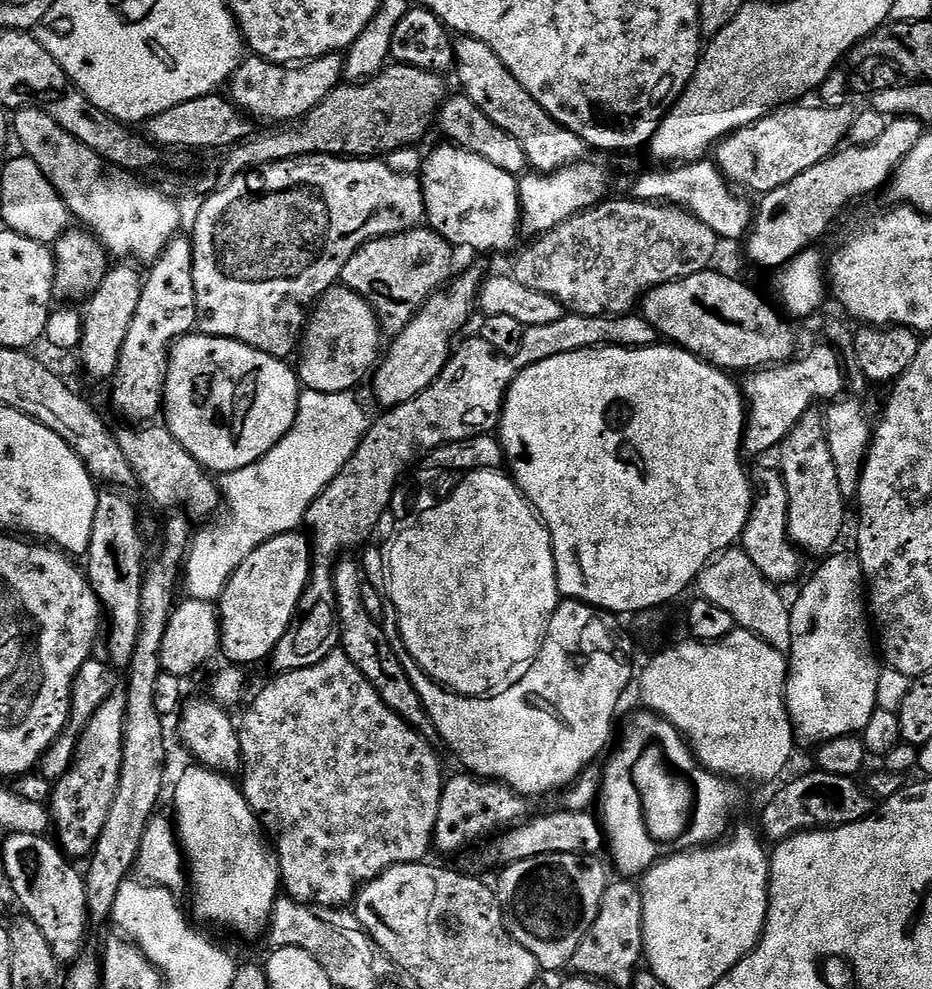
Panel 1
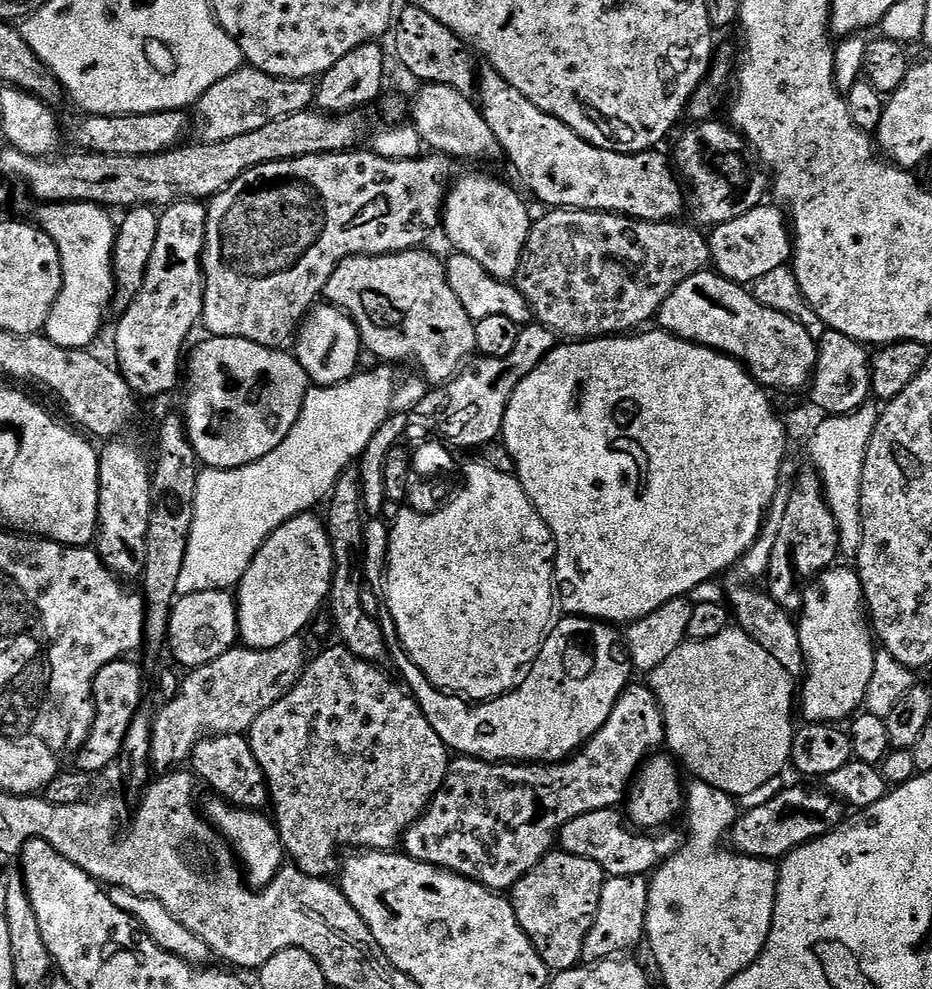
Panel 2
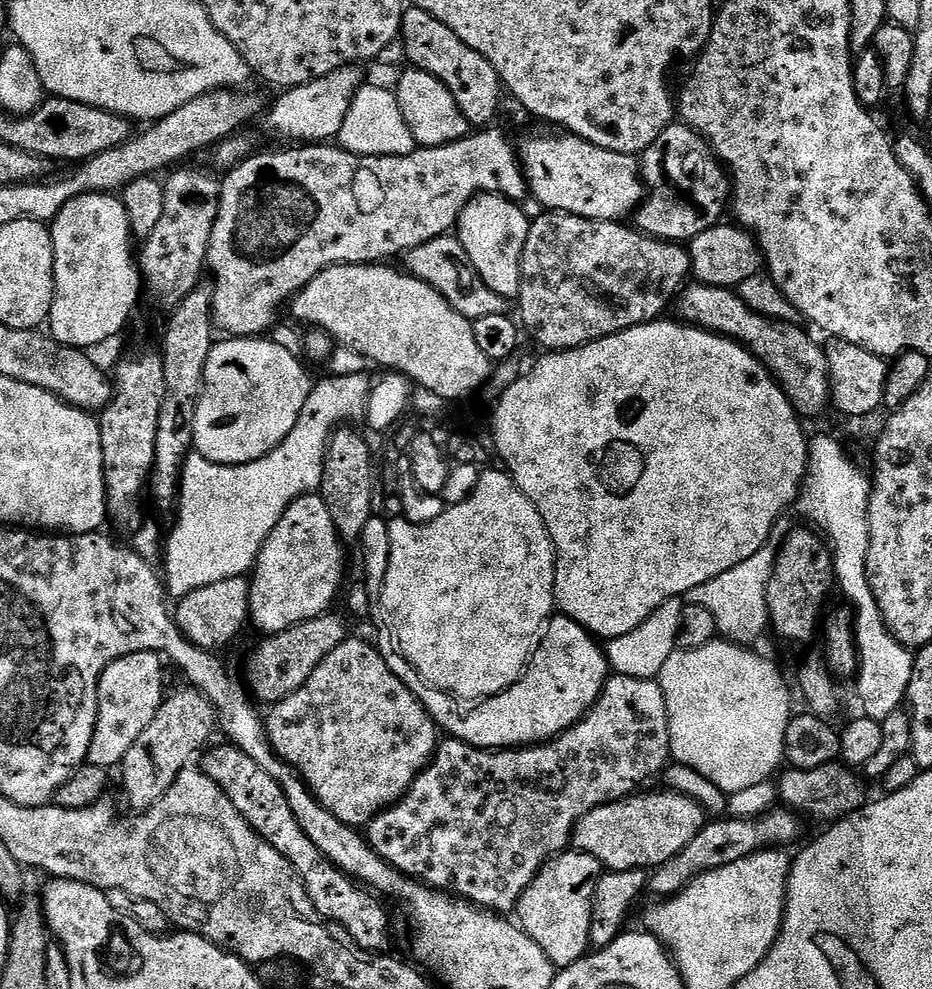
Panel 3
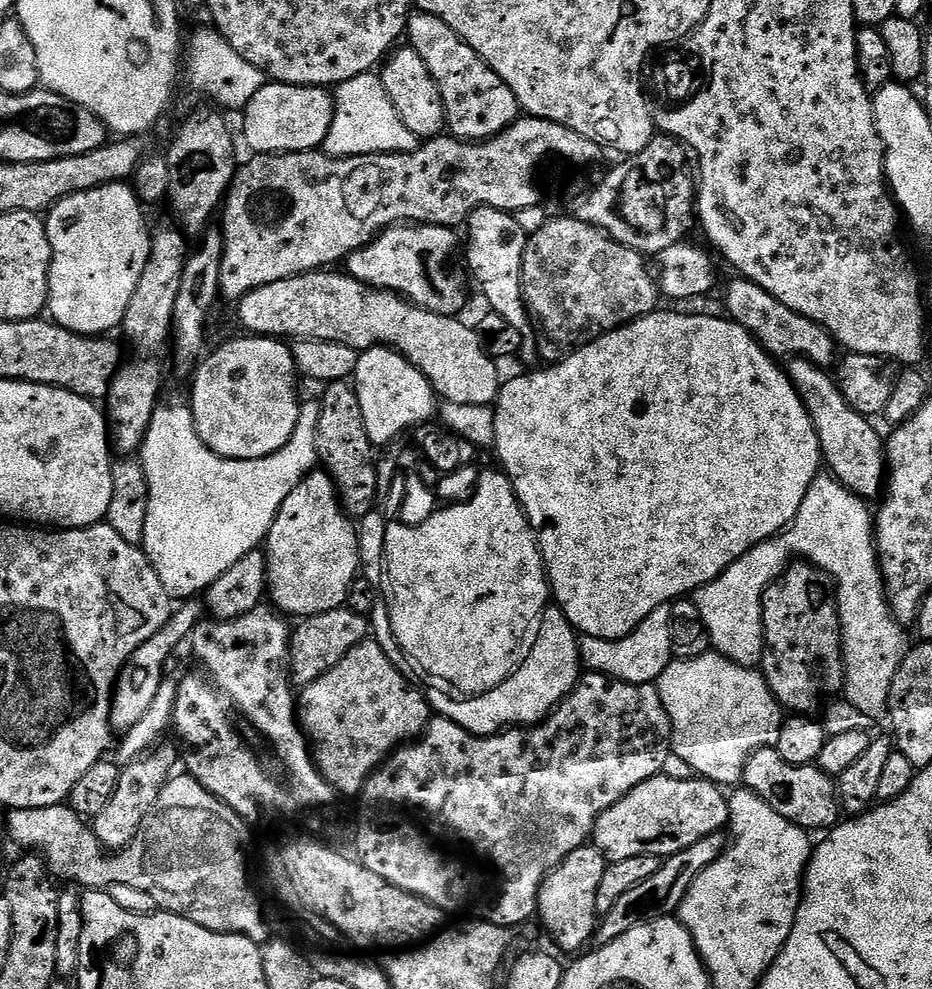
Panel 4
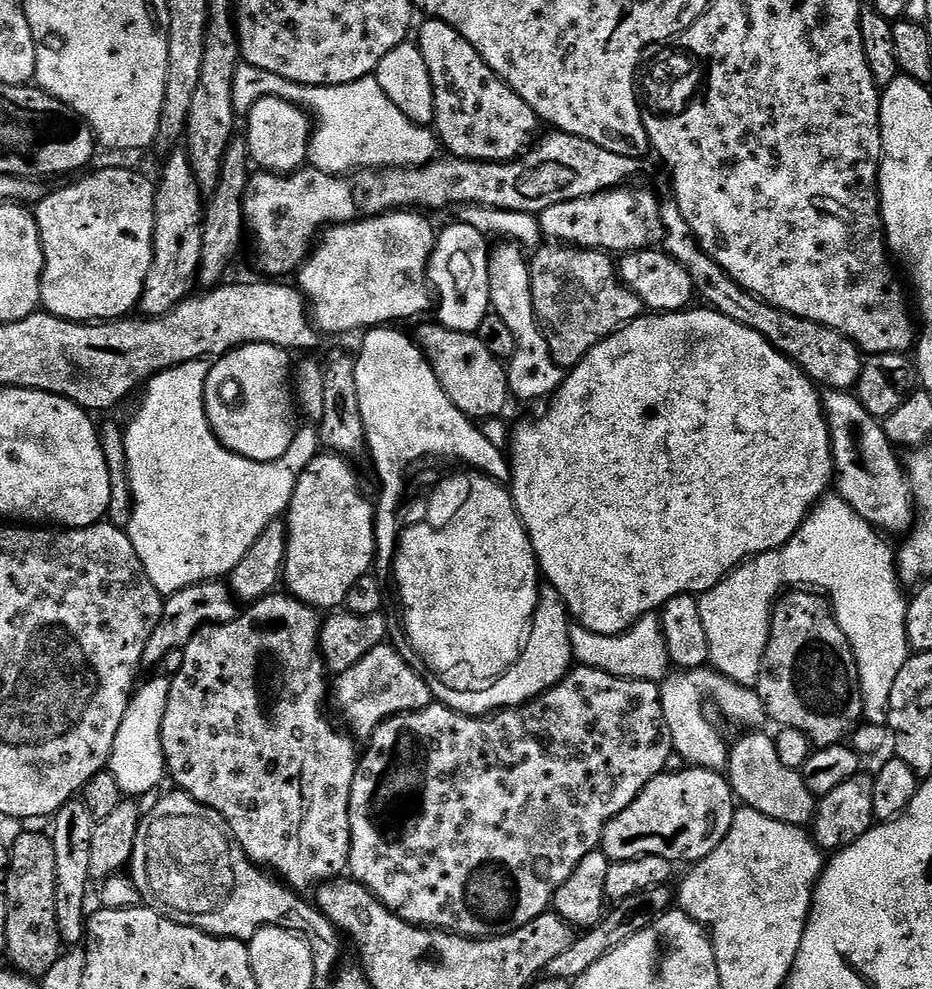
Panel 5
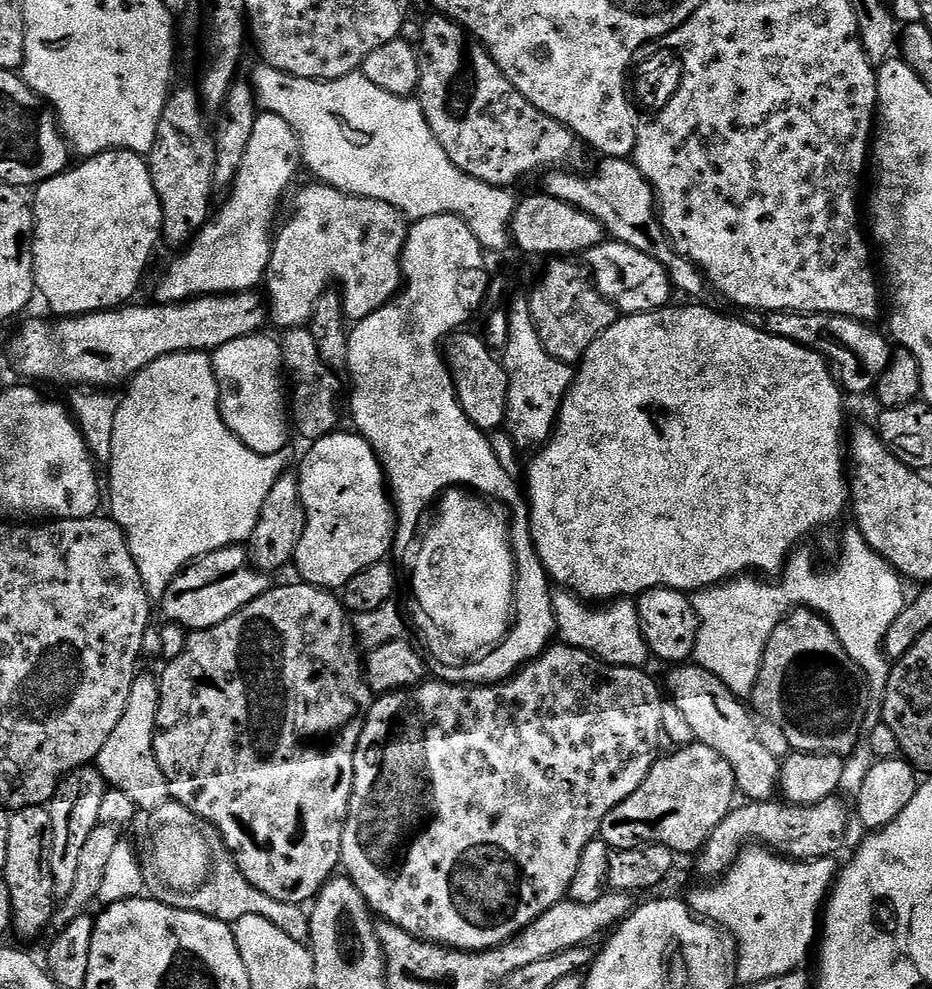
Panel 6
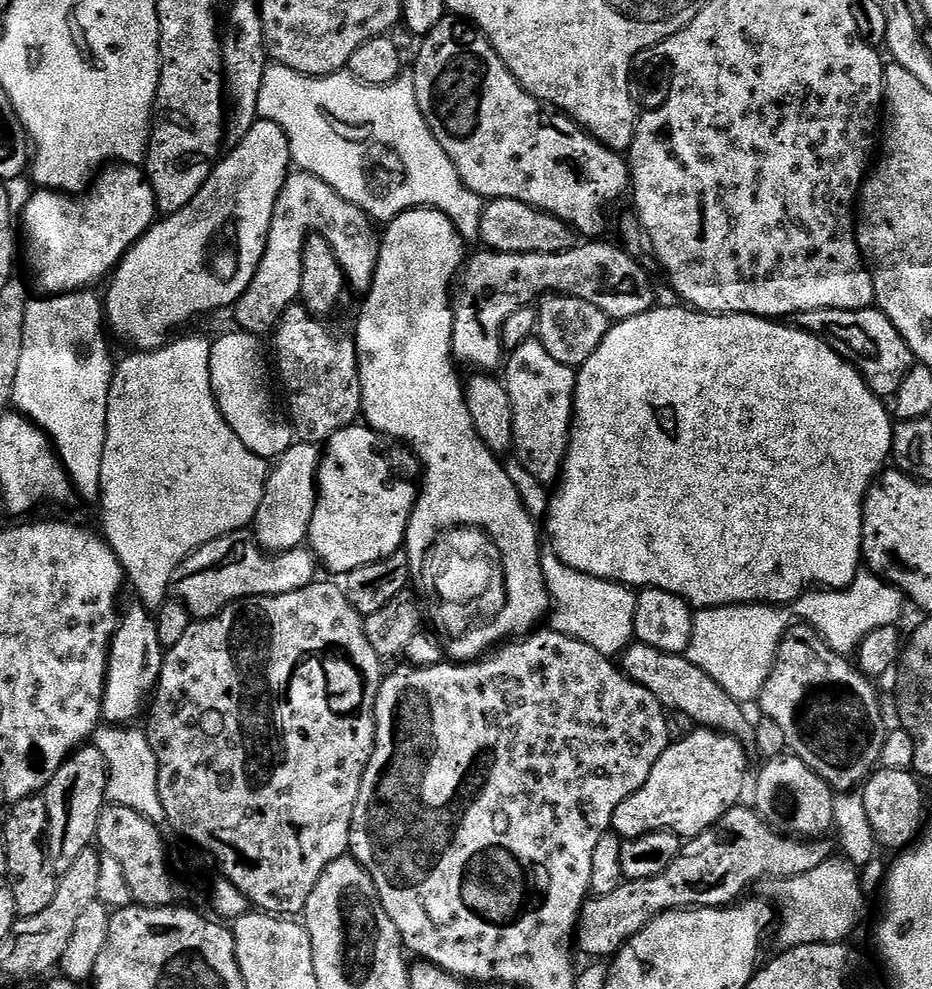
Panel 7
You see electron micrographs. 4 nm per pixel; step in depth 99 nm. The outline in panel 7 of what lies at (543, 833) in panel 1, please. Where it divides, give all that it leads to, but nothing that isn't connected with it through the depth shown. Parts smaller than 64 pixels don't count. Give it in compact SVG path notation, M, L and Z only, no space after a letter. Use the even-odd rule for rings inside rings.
M692 730L685 740L673 739L650 770L650 778L618 810L611 831L624 840L647 836L657 830L674 830L677 837L701 836L730 809L741 803L748 756L739 739L715 730Z

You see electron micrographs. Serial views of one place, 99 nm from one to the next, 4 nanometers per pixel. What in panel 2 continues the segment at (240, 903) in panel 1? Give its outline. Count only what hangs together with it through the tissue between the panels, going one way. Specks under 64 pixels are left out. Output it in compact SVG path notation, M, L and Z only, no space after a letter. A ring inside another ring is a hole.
M212 798L208 804L208 812L206 808L208 823L232 845L236 859L242 865L247 883L253 889L264 888L286 864L284 844L280 840L276 825L264 815L263 811L238 808L235 804L229 804L227 800L219 798Z

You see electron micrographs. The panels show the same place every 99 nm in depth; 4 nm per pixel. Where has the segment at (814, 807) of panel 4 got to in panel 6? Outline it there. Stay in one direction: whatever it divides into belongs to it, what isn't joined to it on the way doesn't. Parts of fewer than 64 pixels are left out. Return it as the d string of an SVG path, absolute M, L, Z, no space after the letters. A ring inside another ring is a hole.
M676 666L668 676L666 692L671 703L686 718L693 737L710 750L718 750L734 770L739 795L748 802L768 802L777 795L782 777L782 764L764 745L749 705L735 696L720 679L699 666ZM692 667L692 668L688 668ZM672 695L672 696L671 696ZM746 704L746 705L744 705ZM748 708L749 712L748 713ZM752 715L752 716L751 716Z

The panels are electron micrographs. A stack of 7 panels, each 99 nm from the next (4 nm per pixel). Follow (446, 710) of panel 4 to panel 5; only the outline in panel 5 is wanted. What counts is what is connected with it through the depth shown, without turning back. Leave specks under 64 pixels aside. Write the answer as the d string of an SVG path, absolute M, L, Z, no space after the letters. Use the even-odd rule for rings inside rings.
M550 586L540 589L539 603L532 619L532 628L528 631L528 639L520 649L520 656L501 673L499 679L480 678L470 666L458 664L452 668L438 668L430 662L430 668L424 668L422 662L411 661L411 666L430 686L433 697L446 698L448 707L467 716L479 715L479 708L464 705L467 700L480 700L484 696L483 708L487 713L499 712L504 709L504 700L512 700L512 708L520 704L529 704L534 697L554 687L561 677L568 674L573 667L572 647L570 646L570 613L562 602L560 595ZM448 696L448 697L444 697Z

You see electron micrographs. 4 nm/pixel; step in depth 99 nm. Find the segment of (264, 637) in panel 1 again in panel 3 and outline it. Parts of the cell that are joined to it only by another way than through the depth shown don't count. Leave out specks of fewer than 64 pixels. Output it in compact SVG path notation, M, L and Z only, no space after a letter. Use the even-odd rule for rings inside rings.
M309 494L307 496L300 496L297 500L286 509L282 514L282 518L278 522L278 526L274 526L274 530L270 530L270 534L266 538L266 542L262 546L262 550L256 559L256 567L250 573L250 610L248 615L253 625L264 631L264 634L275 634L282 630L290 630L290 626L298 626L302 622L306 622L310 618L318 618L325 615L329 611L328 608L336 600L336 591L340 588L340 579L344 576L344 552L342 549L342 541L336 527L334 526L334 518L330 518L330 510L326 510L326 502L323 496L319 494Z

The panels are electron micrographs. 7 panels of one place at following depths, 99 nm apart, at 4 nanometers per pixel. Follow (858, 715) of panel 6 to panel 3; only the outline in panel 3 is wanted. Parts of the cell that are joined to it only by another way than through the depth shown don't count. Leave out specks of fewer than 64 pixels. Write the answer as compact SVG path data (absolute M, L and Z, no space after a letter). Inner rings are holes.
M811 527L796 528L776 548L776 561L770 582L764 590L766 616L784 640L808 640L820 624L820 615L828 604L828 595L836 584L836 569L832 566L832 550L823 536Z

